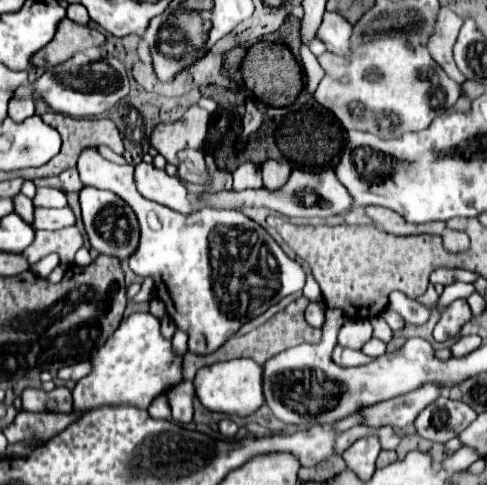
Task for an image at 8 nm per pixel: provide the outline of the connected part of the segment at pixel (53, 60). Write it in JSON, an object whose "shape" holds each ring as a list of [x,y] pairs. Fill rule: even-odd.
{"shape":[[[65,17],[65,21],[57,25],[57,33],[53,35],[53,41],[49,41],[45,49],[33,53],[31,65],[45,69],[67,61],[71,55],[83,51],[85,47],[101,47],[103,43],[105,43],[105,35],[99,29],[79,25]]]}

